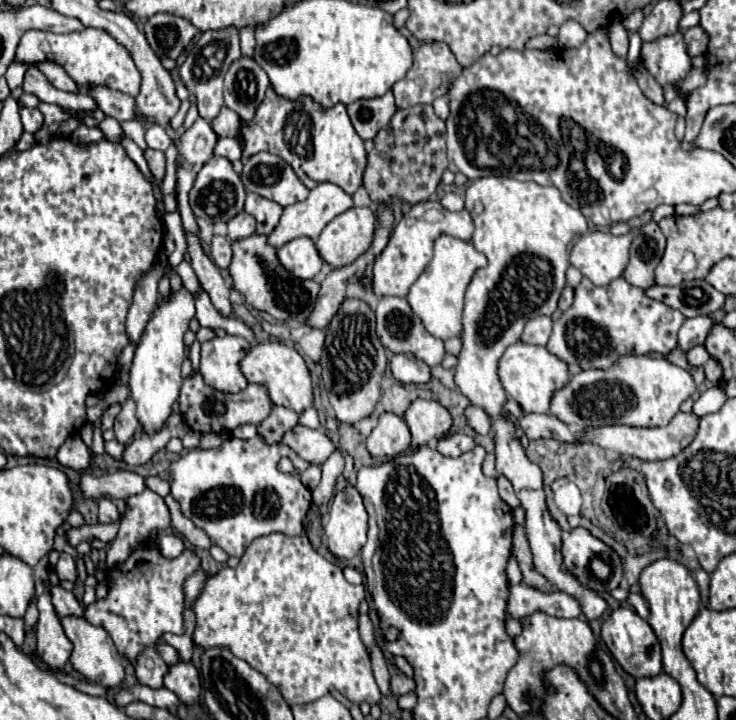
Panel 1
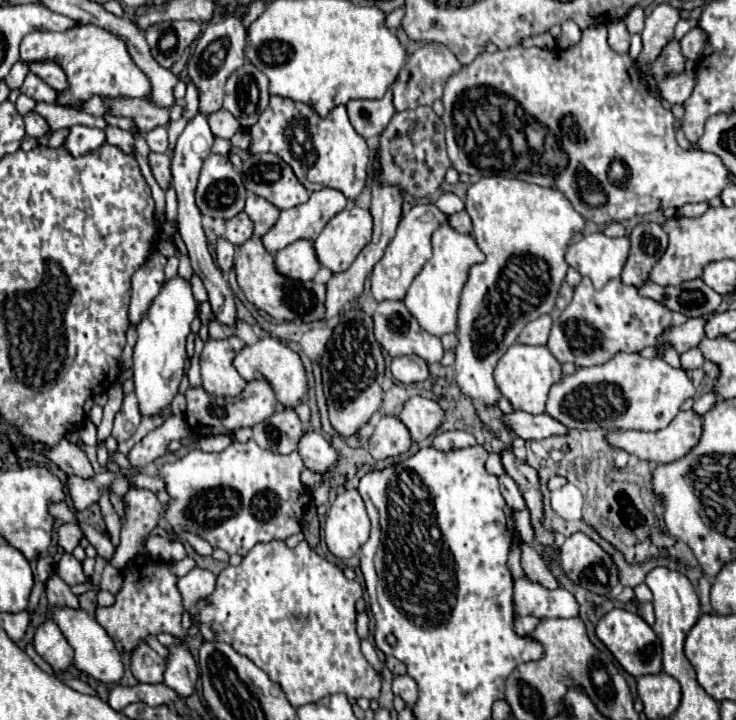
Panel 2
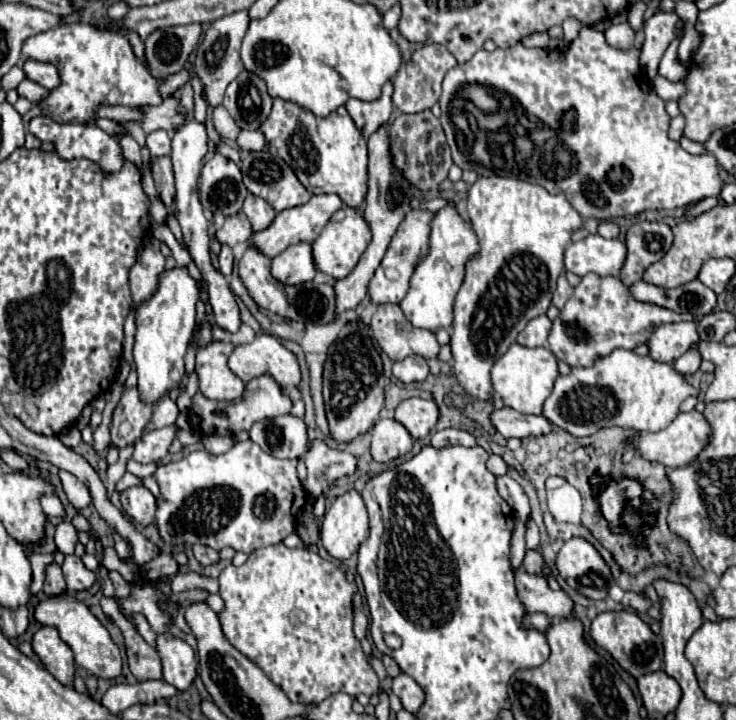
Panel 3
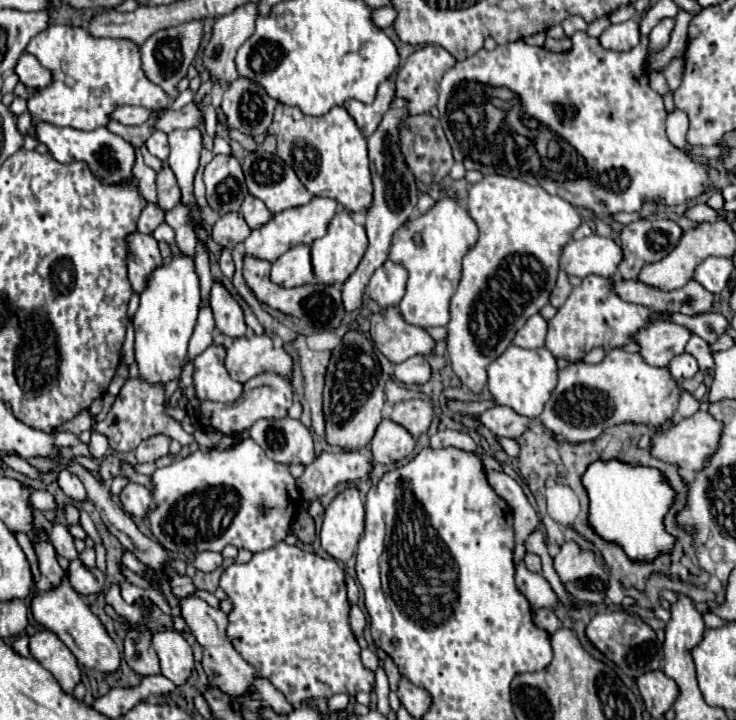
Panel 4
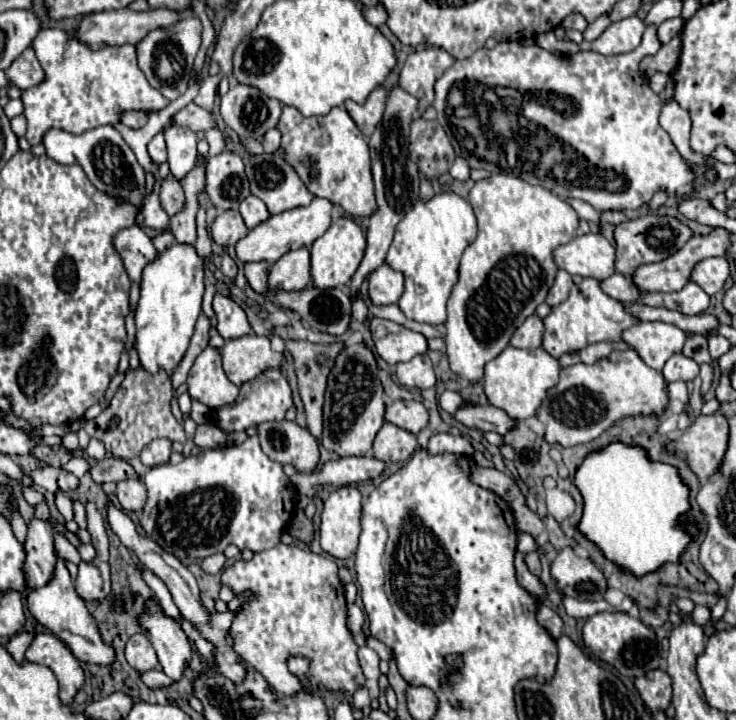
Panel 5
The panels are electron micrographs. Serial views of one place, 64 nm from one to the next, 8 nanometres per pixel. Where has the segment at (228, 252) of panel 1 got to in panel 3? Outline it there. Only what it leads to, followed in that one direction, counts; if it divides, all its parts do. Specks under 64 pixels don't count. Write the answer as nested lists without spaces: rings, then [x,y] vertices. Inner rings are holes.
[[[222,246],[222,252],[220,252],[220,272],[228,278],[232,274],[232,250],[228,246]]]

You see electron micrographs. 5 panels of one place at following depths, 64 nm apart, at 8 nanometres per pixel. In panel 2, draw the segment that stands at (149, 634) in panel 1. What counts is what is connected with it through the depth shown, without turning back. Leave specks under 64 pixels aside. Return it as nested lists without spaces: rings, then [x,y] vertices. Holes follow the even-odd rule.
[[[136,556],[132,564],[126,566],[126,570],[122,572],[124,584],[122,590],[116,594],[116,604],[110,608],[98,608],[94,616],[110,632],[118,650],[130,652],[148,634],[168,632],[174,636],[182,636],[182,598],[176,588],[176,580],[188,574],[195,566],[194,560],[190,560],[188,556],[172,564],[156,562],[150,556]]]

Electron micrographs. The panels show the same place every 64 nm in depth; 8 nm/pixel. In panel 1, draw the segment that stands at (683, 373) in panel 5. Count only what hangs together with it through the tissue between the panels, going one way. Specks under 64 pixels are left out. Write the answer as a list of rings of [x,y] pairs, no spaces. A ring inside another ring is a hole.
[[[696,346],[696,348],[692,348],[692,350],[686,354],[686,358],[688,358],[690,366],[702,366],[710,356],[708,356],[708,352],[706,352],[702,346]]]

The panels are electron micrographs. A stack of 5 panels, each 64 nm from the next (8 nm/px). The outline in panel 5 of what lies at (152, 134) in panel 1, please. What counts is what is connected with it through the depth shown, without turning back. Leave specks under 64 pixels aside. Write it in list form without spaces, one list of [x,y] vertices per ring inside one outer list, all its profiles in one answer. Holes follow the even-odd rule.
[[[162,132],[156,134],[156,136],[150,140],[150,144],[148,144],[148,152],[150,152],[150,156],[152,156],[152,160],[154,160],[156,164],[166,162],[166,142],[164,142]]]

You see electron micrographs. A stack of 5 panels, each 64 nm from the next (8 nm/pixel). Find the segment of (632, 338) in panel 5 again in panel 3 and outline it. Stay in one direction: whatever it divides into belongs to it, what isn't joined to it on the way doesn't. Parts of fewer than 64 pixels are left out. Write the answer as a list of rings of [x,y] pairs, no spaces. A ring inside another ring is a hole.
[[[696,322],[660,324],[648,338],[648,356],[656,362],[674,362],[680,358],[694,342],[698,342]]]

